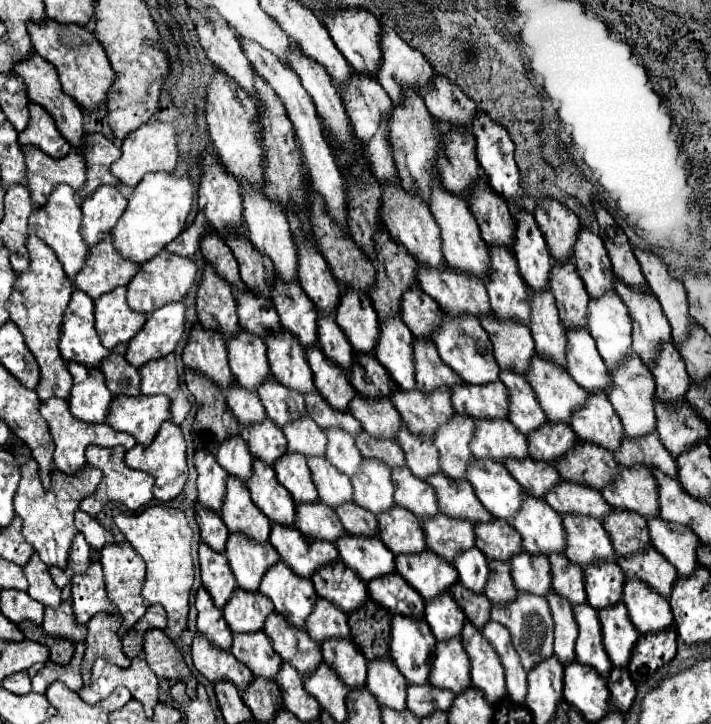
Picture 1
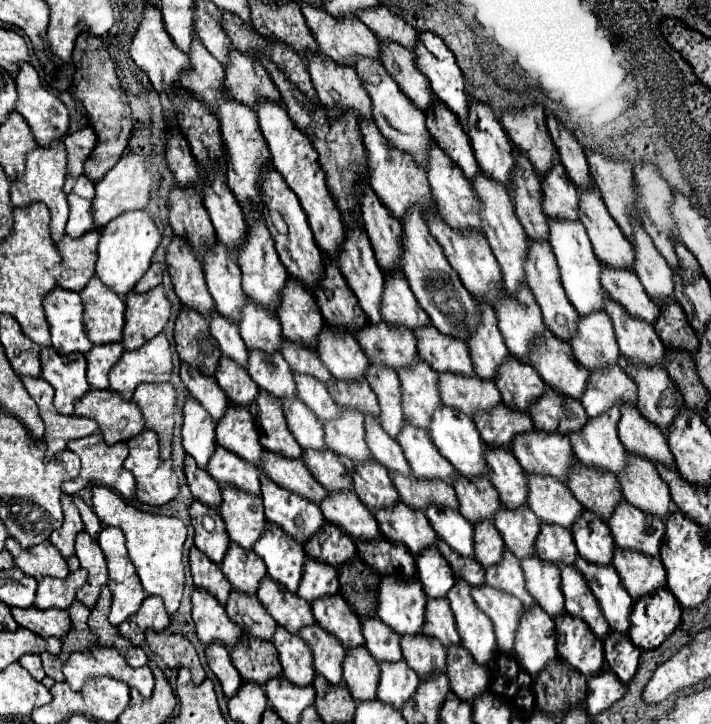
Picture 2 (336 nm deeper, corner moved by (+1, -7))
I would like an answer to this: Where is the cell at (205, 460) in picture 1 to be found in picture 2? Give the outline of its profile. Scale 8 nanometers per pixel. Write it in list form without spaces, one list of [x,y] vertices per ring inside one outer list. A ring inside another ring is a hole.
[[[186,396],[184,408],[184,424],[182,424],[182,440],[184,450],[194,456],[200,468],[206,468],[214,448],[216,448],[216,434],[214,434],[214,420],[204,412],[204,406],[194,400],[194,396]]]

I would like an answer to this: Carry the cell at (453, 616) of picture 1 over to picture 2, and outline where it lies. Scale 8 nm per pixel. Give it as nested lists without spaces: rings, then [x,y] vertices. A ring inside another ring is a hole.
[[[436,546],[416,556],[416,574],[430,598],[444,598],[454,586],[454,574]]]

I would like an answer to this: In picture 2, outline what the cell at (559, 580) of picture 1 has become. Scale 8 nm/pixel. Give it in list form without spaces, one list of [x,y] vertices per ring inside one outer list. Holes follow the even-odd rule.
[[[542,522],[540,526],[540,534],[536,536],[536,552],[542,560],[554,562],[554,564],[558,562],[574,564],[574,560],[578,558],[576,544],[572,540],[570,530],[548,522]]]

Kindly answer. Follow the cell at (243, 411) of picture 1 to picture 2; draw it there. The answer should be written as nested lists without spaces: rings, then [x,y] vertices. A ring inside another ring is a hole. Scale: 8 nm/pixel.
[[[214,310],[212,318],[210,318],[210,334],[218,340],[224,356],[236,360],[240,366],[246,368],[248,352],[244,348],[244,340],[240,340],[240,332],[238,332],[236,322],[232,322],[230,318],[226,318]]]

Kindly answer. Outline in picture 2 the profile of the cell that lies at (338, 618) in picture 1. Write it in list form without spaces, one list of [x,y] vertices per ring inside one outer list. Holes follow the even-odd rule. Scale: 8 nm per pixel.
[[[306,558],[302,580],[300,580],[300,586],[298,586],[298,594],[304,600],[314,602],[320,596],[338,594],[338,590],[340,590],[338,570],[332,568],[330,564],[320,562],[320,560]]]

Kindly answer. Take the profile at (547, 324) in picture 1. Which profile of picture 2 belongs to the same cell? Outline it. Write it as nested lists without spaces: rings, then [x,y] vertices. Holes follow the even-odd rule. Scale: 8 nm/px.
[[[478,172],[472,180],[472,190],[476,192],[478,200],[480,200],[480,218],[482,218],[482,230],[484,236],[492,248],[492,254],[496,256],[502,276],[504,276],[504,284],[508,288],[508,292],[514,296],[516,288],[524,282],[524,256],[528,250],[528,240],[524,236],[524,228],[520,228],[520,222],[516,220],[514,214],[514,204],[510,200],[510,194],[506,190],[504,184],[500,184],[498,180],[484,176],[484,172]]]

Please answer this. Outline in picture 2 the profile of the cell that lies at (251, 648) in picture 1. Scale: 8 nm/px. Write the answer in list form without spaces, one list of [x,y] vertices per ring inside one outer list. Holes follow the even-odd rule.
[[[232,590],[226,602],[226,612],[248,634],[262,640],[272,640],[276,622],[272,620],[272,616],[268,614],[268,610],[264,608],[264,604],[258,600],[256,594],[244,594]]]

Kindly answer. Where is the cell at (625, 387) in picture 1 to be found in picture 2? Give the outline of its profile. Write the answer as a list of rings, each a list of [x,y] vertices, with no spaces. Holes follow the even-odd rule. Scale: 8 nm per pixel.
[[[602,310],[580,316],[570,346],[576,360],[580,360],[588,370],[600,370],[608,364],[616,364],[620,354],[612,322]]]

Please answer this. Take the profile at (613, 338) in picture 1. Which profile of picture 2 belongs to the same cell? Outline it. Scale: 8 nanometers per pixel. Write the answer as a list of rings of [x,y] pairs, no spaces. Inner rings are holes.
[[[548,218],[550,228],[550,246],[558,262],[560,280],[568,294],[570,304],[578,310],[578,314],[604,310],[604,288],[600,284],[600,262],[592,252],[592,244],[586,236],[586,228],[580,220],[562,220],[562,218]]]

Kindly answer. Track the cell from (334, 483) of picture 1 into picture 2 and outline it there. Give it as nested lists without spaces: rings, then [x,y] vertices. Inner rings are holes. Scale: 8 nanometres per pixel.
[[[300,398],[282,400],[282,408],[284,408],[284,416],[288,420],[290,432],[294,434],[296,442],[304,450],[308,450],[308,448],[324,450],[326,448],[324,430],[322,430],[320,420],[316,418],[316,414],[306,404],[302,404]]]

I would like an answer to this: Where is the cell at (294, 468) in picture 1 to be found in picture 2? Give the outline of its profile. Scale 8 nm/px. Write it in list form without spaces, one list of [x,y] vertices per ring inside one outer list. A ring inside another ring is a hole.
[[[260,390],[258,398],[248,408],[254,416],[254,424],[260,434],[260,442],[264,448],[288,456],[288,458],[300,458],[302,448],[296,444],[296,438],[286,426],[282,404],[278,398],[268,396],[268,392]]]

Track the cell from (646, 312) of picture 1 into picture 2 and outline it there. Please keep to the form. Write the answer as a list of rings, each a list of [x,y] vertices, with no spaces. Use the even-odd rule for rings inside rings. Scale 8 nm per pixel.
[[[590,186],[580,190],[580,222],[586,226],[598,260],[614,268],[634,268],[634,252],[620,226],[608,214],[600,192]]]

